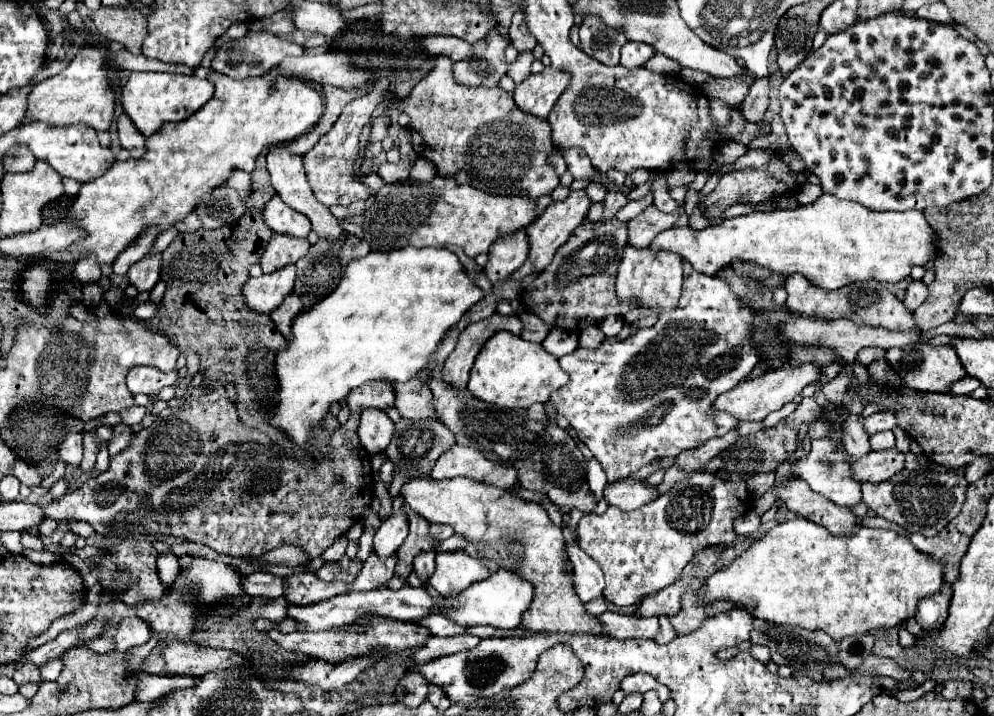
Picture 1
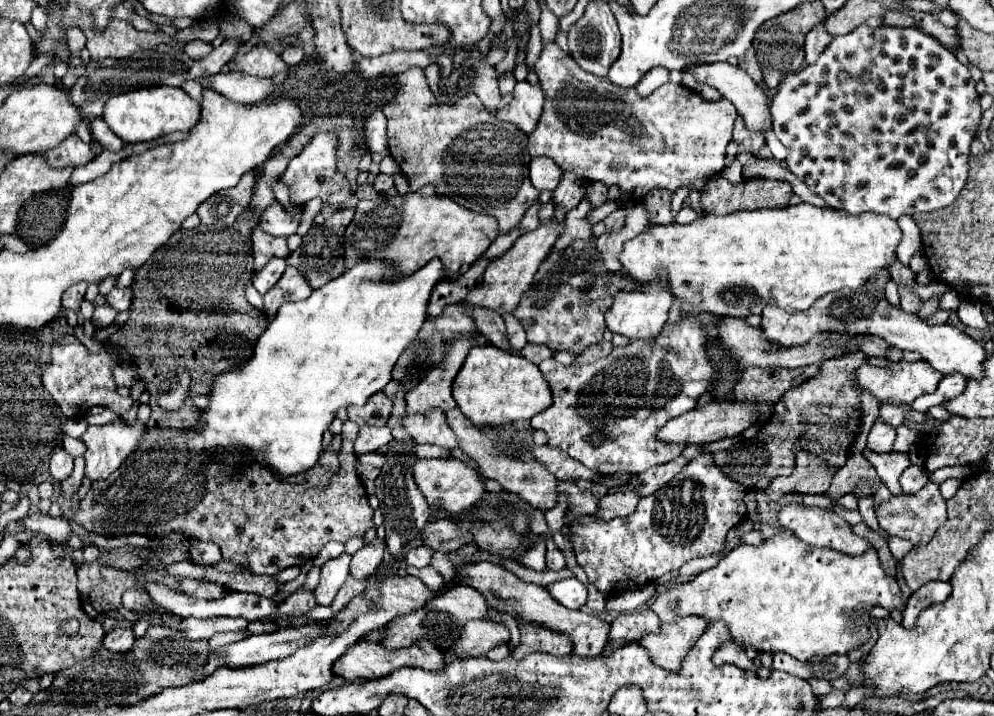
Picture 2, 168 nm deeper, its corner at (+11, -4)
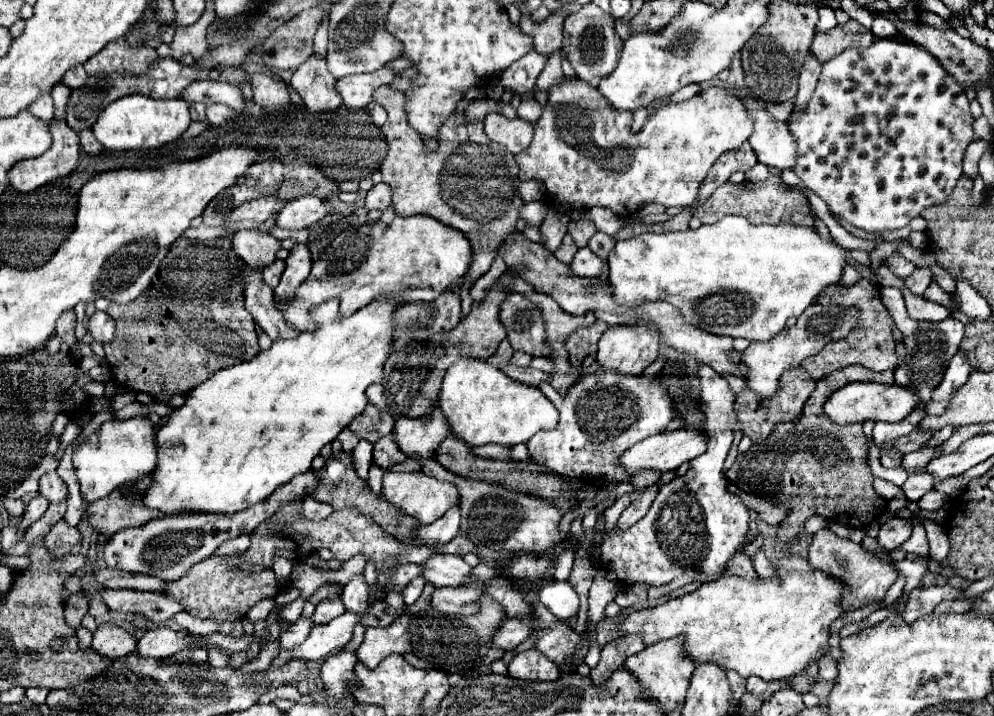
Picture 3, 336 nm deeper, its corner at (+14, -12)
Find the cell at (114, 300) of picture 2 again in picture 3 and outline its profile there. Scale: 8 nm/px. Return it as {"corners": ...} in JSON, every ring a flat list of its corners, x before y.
{"corners":[[94,312,90,316,88,332,94,336,94,340,100,340,102,344,110,342,114,336,114,328,116,328,116,320,108,312]]}

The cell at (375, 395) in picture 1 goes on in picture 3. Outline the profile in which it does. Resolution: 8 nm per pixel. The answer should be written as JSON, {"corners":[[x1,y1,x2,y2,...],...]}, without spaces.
{"corners":[[366,404,364,412,352,420,348,426,358,438,364,438,368,442,380,440,380,436,386,436,394,428,394,418,388,412,382,412,374,404]]}

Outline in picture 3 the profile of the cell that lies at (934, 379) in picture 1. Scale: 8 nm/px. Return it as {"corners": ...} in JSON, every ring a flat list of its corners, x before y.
{"corners":[[850,382,836,390,828,402,824,404,824,412,836,422,836,424,852,424,852,422,864,422,864,420,882,420,882,422,898,422,906,418,916,406,920,398,914,390,900,386,900,384,878,384,878,382]]}

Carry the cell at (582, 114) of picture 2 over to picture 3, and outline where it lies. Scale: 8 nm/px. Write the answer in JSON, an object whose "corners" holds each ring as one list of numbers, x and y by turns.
{"corners":[[564,76,562,82,552,86,548,90,548,102,542,108,542,116,534,126,534,138,530,146,516,154,516,162,520,166,518,178,544,182,548,198,562,202,570,210,604,206,614,210,618,216,628,218,648,202,658,202,662,206,690,206,696,202,702,180,720,154,740,148,752,132,752,120,744,116,738,94,716,86,702,90,690,100,670,102,668,106,654,110,640,132,632,132,632,112,622,112,606,104,608,102,604,96,600,96,598,88,584,80]]}

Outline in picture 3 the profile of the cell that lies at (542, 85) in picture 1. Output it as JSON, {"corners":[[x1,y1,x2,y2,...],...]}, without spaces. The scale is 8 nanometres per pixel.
{"corners":[[488,114,484,118,484,132,492,142,506,146,512,154,522,152,534,136,534,124,522,118,506,118,500,114]]}

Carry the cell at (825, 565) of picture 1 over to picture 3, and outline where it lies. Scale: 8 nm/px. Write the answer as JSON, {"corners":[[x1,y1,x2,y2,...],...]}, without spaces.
{"corners":[[784,554,774,564,774,578,742,578,732,572,724,572,720,580,704,582,698,590,684,594,680,598,672,598,660,606,634,610,620,624,622,634,640,634,646,644,654,644,662,638,674,638,684,634,684,648,696,662,712,662,722,666,724,670,736,670,744,678,760,676,762,680,782,680,792,678,796,674,804,674,808,666,830,652,828,636,830,624,844,614,842,608,842,592,844,584,834,580,834,576,824,574,822,570,814,570,810,562,798,554]]}

